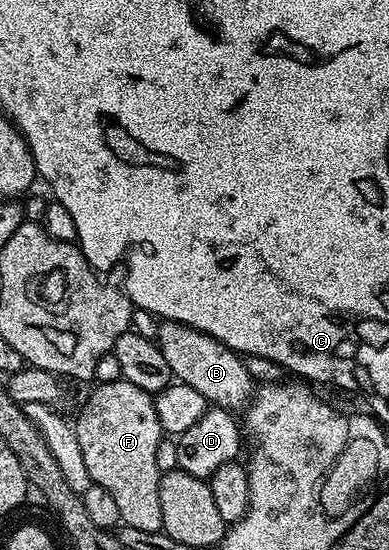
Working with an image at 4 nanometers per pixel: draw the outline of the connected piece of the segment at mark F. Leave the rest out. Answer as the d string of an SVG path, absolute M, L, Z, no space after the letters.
M127 381L94 385L76 422L79 445L92 485L107 488L115 496L124 525L143 532L161 530L159 480L163 466L157 463L163 431L155 412L154 395Z

